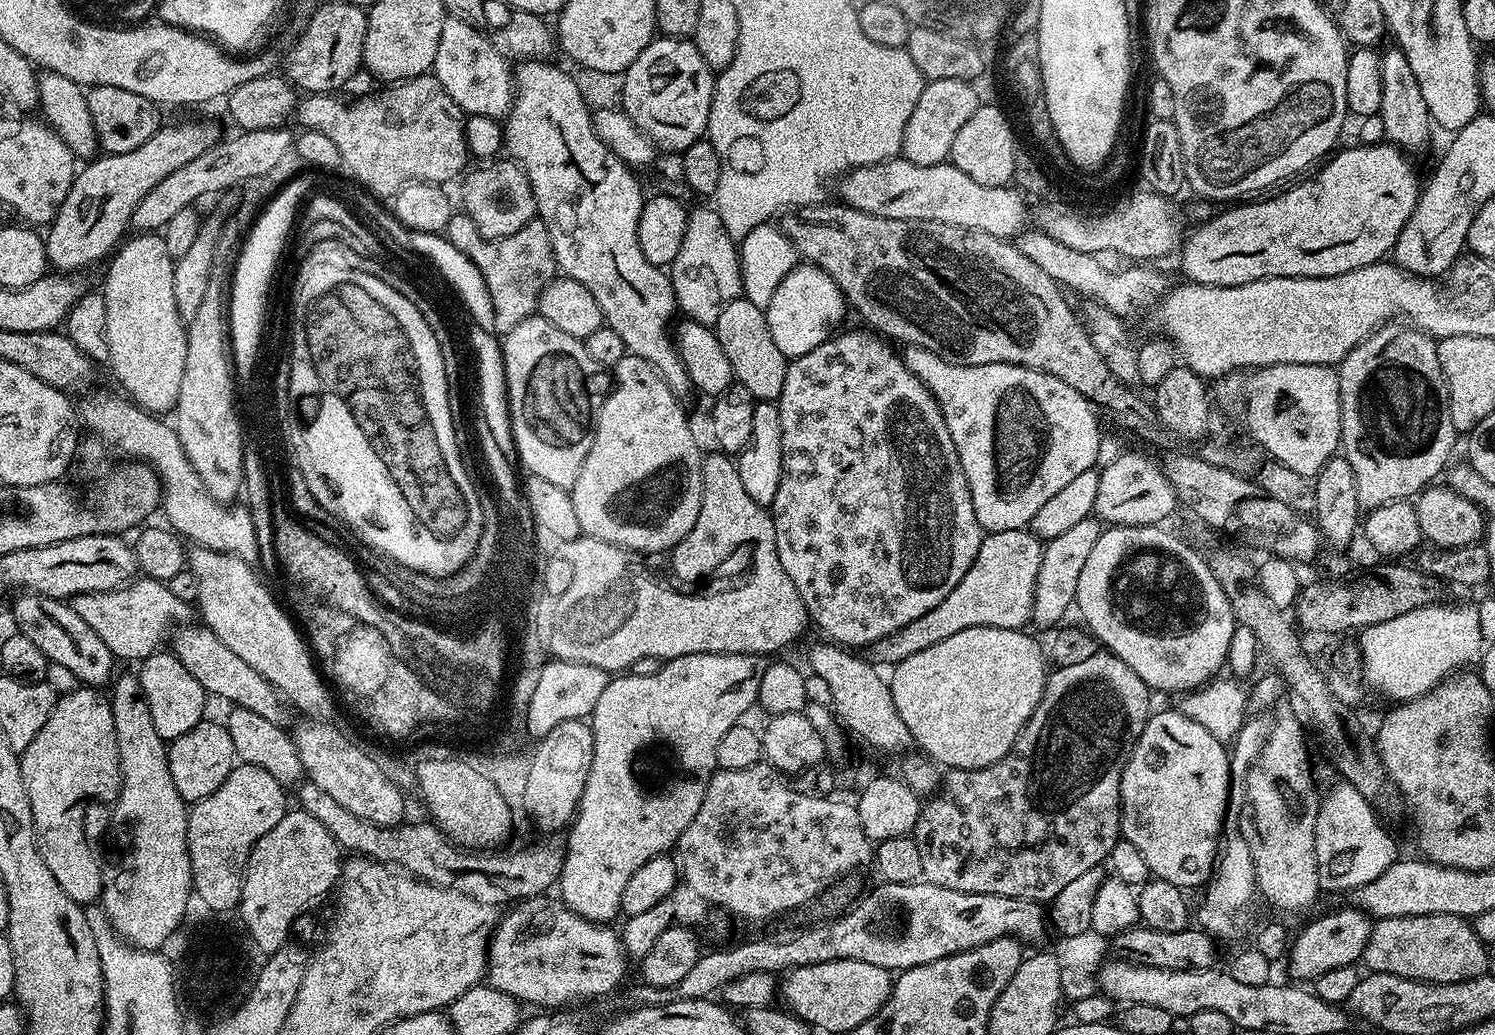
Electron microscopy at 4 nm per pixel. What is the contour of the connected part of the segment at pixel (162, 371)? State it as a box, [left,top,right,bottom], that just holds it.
[102,234,188,414]

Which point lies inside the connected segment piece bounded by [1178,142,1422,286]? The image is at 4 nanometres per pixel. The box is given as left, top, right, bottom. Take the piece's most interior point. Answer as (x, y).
(1350, 216)

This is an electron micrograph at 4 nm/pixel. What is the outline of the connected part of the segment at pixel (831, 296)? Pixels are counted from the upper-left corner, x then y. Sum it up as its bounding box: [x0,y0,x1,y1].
[767,263,846,358]

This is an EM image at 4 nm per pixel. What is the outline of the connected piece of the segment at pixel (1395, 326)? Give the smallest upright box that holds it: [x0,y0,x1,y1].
[1338,322,1458,510]

